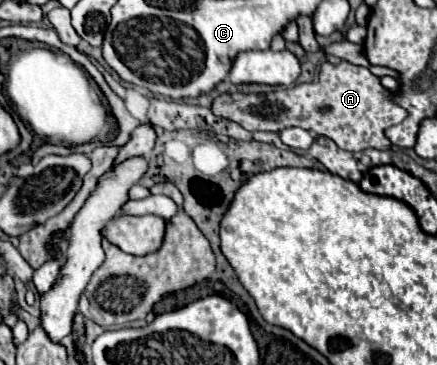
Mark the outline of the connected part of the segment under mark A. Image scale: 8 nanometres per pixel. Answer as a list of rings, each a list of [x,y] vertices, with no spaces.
[[[341,60],[333,66],[325,62],[321,66],[319,80],[309,84],[295,84],[291,88],[279,88],[269,94],[221,94],[211,106],[213,114],[229,118],[247,130],[281,132],[289,126],[301,126],[333,140],[339,148],[361,152],[365,148],[389,150],[391,142],[385,138],[385,128],[405,120],[407,110],[393,104],[389,92],[381,86],[379,78],[367,68]]]

